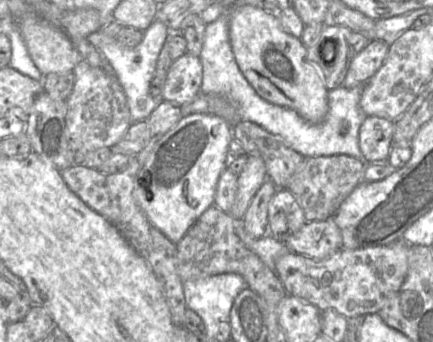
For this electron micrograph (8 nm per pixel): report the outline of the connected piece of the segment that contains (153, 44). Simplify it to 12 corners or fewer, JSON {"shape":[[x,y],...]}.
{"shape":[[154,20],[129,48],[97,49],[122,86],[131,123],[144,121],[162,99],[150,95],[168,37]]}

